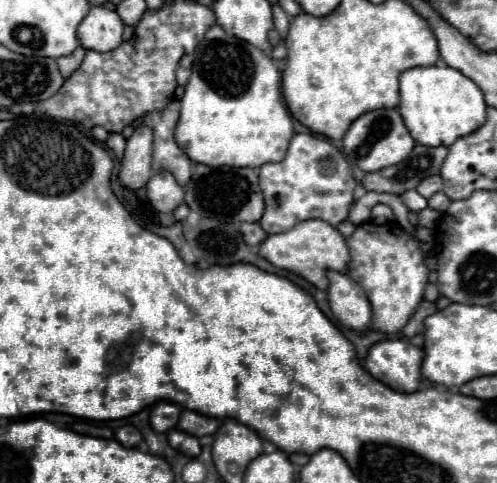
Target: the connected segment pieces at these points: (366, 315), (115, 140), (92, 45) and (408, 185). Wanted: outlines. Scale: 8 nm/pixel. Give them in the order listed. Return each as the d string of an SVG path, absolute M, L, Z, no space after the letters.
M326 272L330 286L328 286L328 302L332 314L338 322L346 328L364 332L370 326L370 304L364 290L344 272Z
M110 134L108 140L106 140L106 146L116 154L116 158L122 158L122 154L124 154L124 146L126 146L126 140L122 138L122 134Z
M92 6L78 26L78 42L86 50L110 52L122 44L124 24L120 16L106 6Z
M416 144L410 156L394 166L388 166L378 172L368 172L360 180L360 184L366 190L374 192L390 192L390 194L402 194L406 190L412 190L420 184L420 180L438 174L440 164L444 162L444 156L448 154L446 146L430 148Z

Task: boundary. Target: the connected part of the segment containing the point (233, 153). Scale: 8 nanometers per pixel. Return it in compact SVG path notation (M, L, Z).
M214 24L194 52L192 76L186 84L180 120L176 124L176 144L186 152L192 162L198 164L208 164L212 168L258 168L268 162L280 162L286 156L286 148L292 134L294 126L280 92L278 64L260 48L226 34L218 24Z

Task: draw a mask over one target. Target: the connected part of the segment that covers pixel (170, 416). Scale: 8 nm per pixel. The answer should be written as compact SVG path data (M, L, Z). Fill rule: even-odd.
M158 402L152 406L152 412L150 412L150 424L156 432L170 432L176 424L178 424L178 418L180 418L180 412L182 408L178 404L172 404L172 402Z

